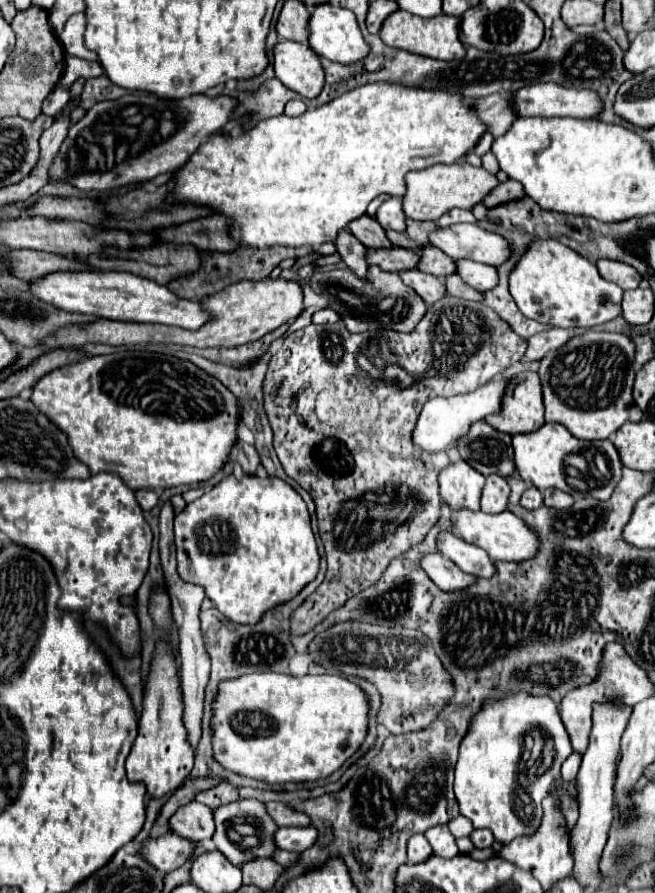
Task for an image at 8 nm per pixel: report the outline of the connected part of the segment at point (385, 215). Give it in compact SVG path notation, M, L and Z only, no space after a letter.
M390 197L386 199L380 209L376 219L384 225L384 229L392 229L392 231L406 231L406 215L402 211L402 201L398 197Z

